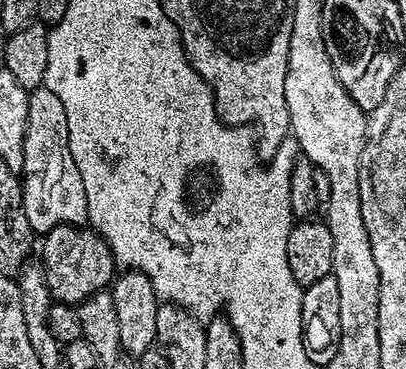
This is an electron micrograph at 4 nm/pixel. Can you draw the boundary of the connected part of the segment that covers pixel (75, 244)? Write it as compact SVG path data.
M62 223L46 232L43 239L41 266L52 300L78 305L99 292L106 292L117 275L117 264L109 245L98 231L87 225Z

